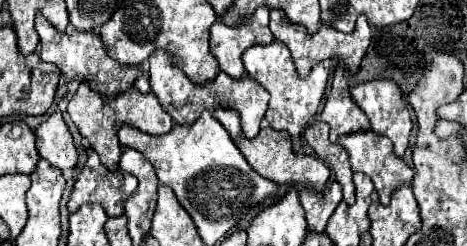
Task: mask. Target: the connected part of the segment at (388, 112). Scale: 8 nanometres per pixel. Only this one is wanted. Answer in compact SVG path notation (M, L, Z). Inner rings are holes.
M371 80L371 82L351 88L351 98L367 114L367 118L371 122L371 132L375 132L379 136L387 136L393 142L395 156L403 158L403 152L409 146L413 122L411 122L411 112L407 110L407 104L403 100L403 92L399 90L399 86L391 80Z

